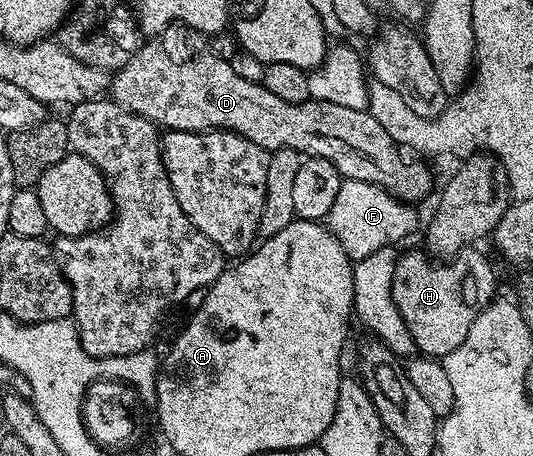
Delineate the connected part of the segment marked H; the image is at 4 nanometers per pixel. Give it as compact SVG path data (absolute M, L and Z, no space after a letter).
M478 248L461 250L456 257L441 264L435 264L421 249L418 250L404 255L403 258L401 255L395 261L392 300L404 320L406 331L412 336L415 351L428 358L445 360L451 352L460 348L460 344L464 344L464 336L468 336L468 328L472 328L478 313L495 301L494 289L497 288L498 282L494 279L494 270L490 267L489 260Z

